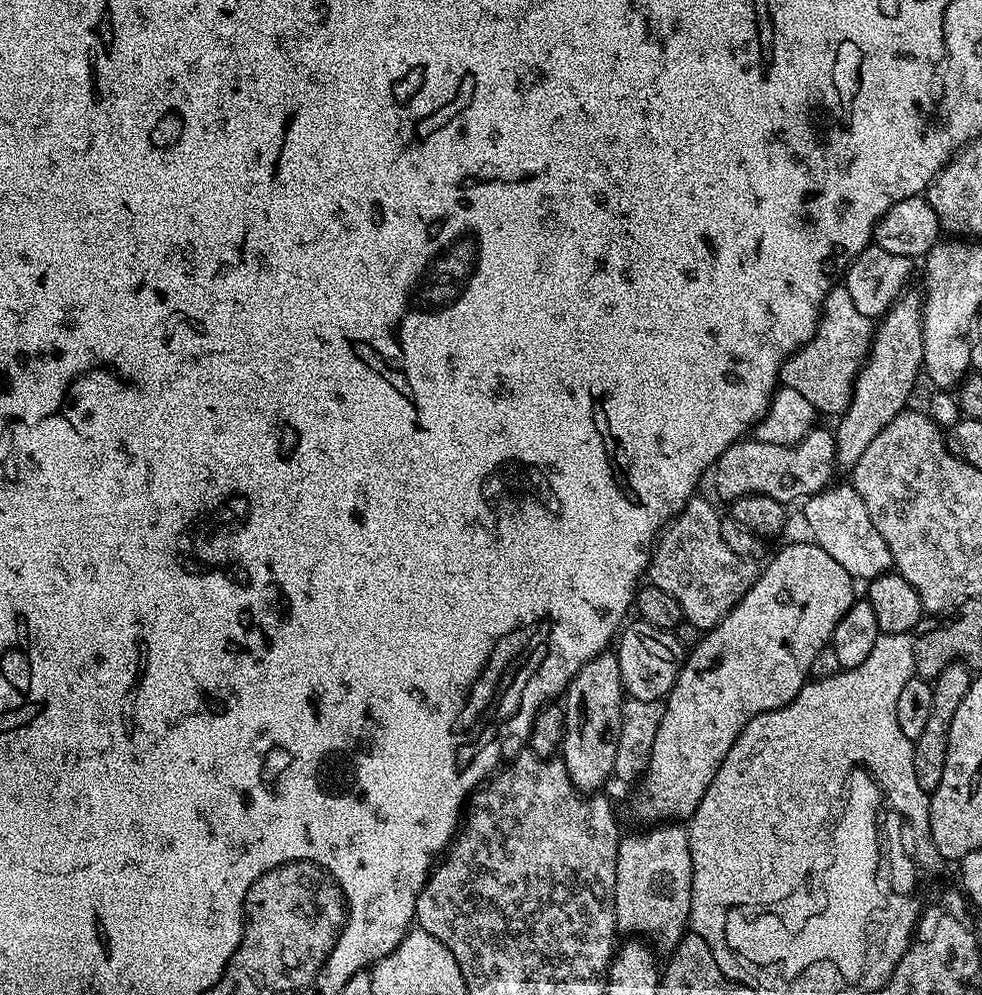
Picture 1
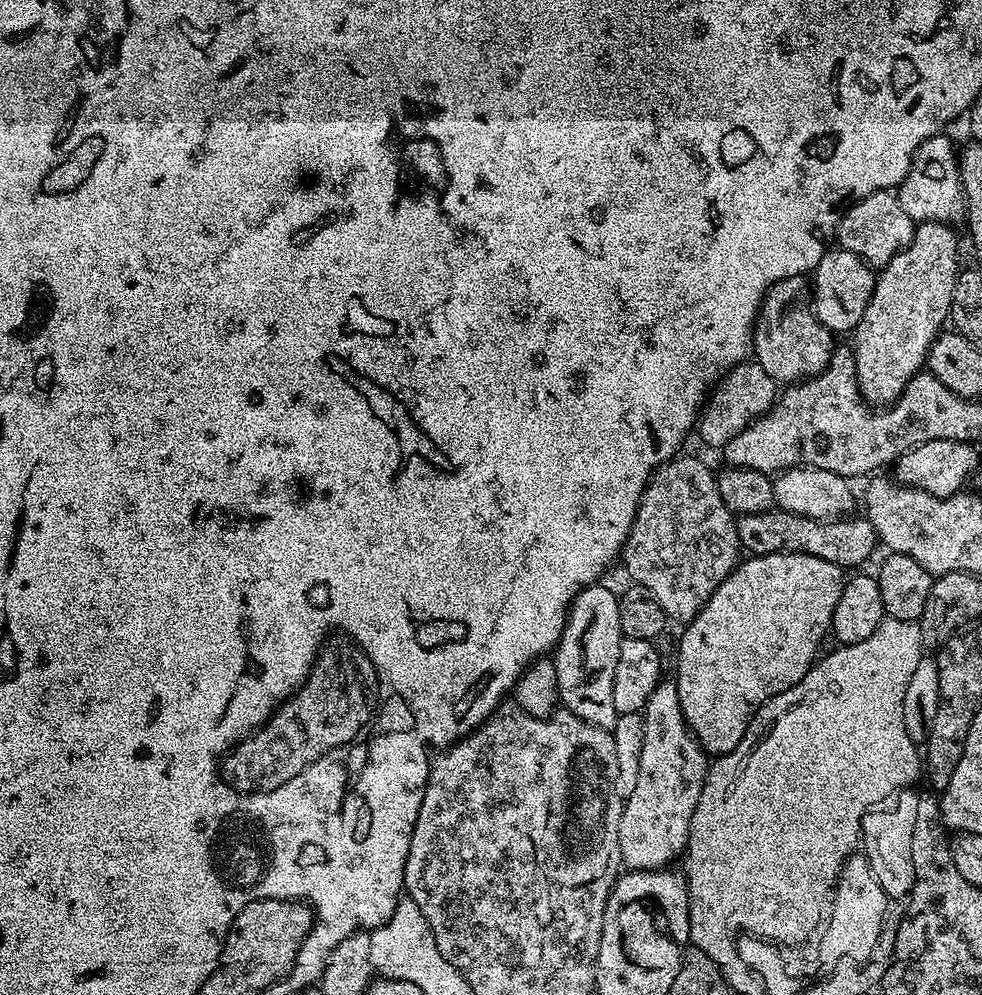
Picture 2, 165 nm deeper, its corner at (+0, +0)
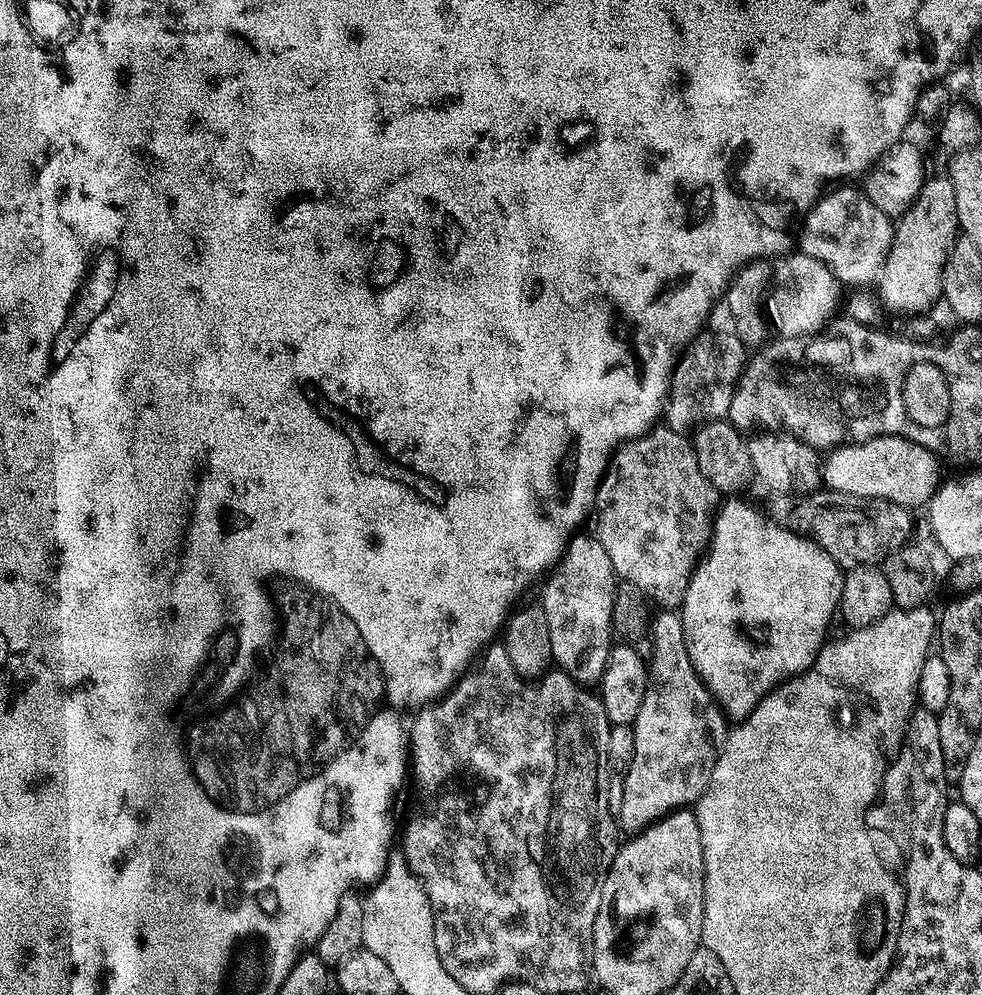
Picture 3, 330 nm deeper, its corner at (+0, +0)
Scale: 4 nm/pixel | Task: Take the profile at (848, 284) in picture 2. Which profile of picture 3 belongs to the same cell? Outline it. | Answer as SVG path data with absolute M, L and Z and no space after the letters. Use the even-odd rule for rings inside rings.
M793 251L775 261L770 291L766 296L767 323L771 327L773 324L780 336L807 336L817 332L833 319L840 291L840 281L827 266L804 252Z

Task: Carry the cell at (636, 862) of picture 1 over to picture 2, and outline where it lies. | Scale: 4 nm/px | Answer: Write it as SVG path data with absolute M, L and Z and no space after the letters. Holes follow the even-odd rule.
M661 679L656 685L642 715L642 758L638 761L634 790L624 800L618 822L618 846L620 863L625 869L653 872L655 868L667 869L671 865L668 863L688 847L690 822L698 806L710 756L688 729L678 702L678 690L671 679Z

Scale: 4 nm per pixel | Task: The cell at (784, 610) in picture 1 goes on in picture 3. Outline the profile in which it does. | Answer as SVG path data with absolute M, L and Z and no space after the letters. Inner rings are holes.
M728 498L719 505L712 522L712 539L692 571L679 613L696 673L736 722L745 720L762 698L785 680L801 676L818 658L830 636L828 627L838 616L838 581L842 576L822 546L786 530L771 515L756 516L755 506L740 499L744 498Z

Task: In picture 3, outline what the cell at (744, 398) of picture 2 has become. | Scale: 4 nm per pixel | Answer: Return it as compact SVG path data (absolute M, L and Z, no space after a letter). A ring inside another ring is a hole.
M701 331L699 336L680 353L680 359L676 361L676 367L672 370L672 381L668 384L668 398L664 402L662 413L663 423L675 432L691 433L701 422L710 420L722 420L727 417L732 401L732 390L744 371L746 363L746 345L735 331L708 332Z

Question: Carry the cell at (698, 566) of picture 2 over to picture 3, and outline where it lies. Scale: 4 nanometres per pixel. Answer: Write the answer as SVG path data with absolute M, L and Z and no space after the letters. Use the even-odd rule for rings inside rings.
M656 426L645 432L644 435L636 437L634 440L625 440L624 443L613 452L612 458L608 462L608 471L605 472L604 477L600 479L600 485L596 491L595 507L594 520L596 516L596 529L594 529L594 535L597 540L602 542L602 546L606 546L606 554L610 554L610 562L617 577L625 584L638 586L638 590L642 590L645 596L651 601L656 603L657 600L663 609L679 609L684 603L684 595L688 589L692 571L696 569L697 564L700 563L700 558L704 555L709 540L712 539L712 522L714 513L718 508L718 493L716 487L702 474L702 470L698 466L696 452L692 449L691 439L689 439L685 433L675 432L667 428L667 426Z

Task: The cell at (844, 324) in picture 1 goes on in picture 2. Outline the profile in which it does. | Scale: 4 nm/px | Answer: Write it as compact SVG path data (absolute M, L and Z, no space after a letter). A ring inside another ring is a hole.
M792 276L773 284L764 296L764 303L760 305L760 314L752 330L752 352L755 363L770 374L777 385L787 386L816 376L828 365L829 358L834 351L834 333L818 322L816 313L811 307L786 309L796 300L796 292L806 288L804 276Z

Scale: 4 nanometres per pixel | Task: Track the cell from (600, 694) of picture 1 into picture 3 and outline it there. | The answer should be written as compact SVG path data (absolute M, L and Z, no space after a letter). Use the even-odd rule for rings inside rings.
M580 535L572 536L564 547L563 556L547 573L546 579L543 581L545 584L542 607L546 610L546 622L550 622L550 650L553 661L576 680L596 682L603 676L604 667L608 665L608 657L612 655L614 647L612 611L614 610L618 577L612 568L610 554L606 554L606 546L602 546L602 542L597 540L595 535Z

